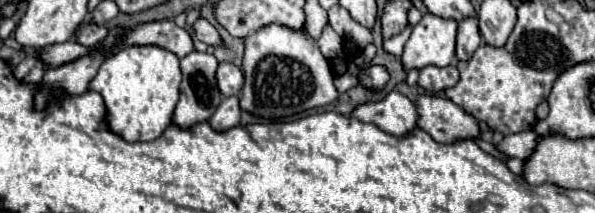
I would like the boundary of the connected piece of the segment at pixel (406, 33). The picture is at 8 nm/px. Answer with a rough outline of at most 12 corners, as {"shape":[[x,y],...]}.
{"shape":[[412,27],[384,41],[384,49],[396,57],[403,53]]}

